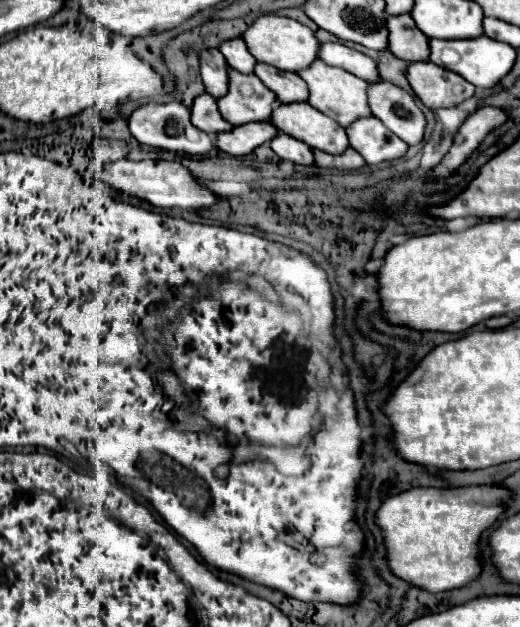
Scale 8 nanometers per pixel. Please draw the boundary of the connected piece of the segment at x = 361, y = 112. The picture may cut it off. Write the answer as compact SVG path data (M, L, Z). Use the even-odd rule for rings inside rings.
M314 60L310 68L300 72L300 76L302 80L306 80L310 88L308 104L312 104L316 110L336 120L340 126L346 128L348 124L354 124L356 120L360 120L360 116L372 116L372 110L368 108L368 84L358 76L346 70L340 70L336 66L328 66L322 60Z

